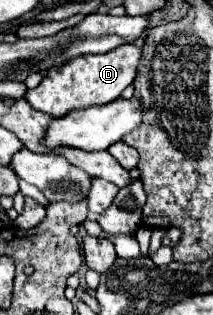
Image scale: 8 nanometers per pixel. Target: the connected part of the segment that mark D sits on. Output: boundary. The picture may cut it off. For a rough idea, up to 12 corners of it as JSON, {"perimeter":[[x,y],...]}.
{"perimeter":[[141,48],[51,68],[27,102],[65,116],[109,104],[135,80]]}

